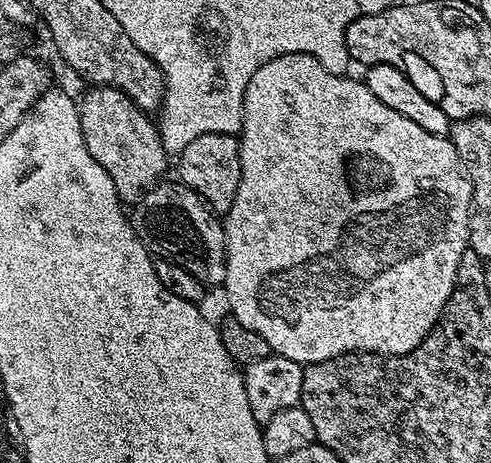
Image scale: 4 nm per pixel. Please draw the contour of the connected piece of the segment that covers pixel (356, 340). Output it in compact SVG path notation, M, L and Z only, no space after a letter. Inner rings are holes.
M294 52L266 61L250 77L244 94L244 121L240 124L240 180L234 205L223 216L226 275L222 284L231 316L265 338L273 354L295 363L321 363L347 352L365 351L377 355L405 355L422 343L440 319L446 301L458 282L460 261L468 246L468 217L472 210L472 179L466 174L460 154L451 138L426 133L410 117L382 105L359 78L335 75L313 55Z

